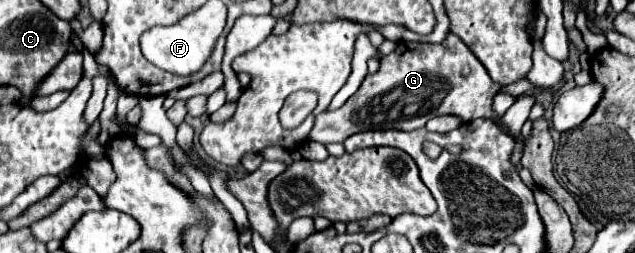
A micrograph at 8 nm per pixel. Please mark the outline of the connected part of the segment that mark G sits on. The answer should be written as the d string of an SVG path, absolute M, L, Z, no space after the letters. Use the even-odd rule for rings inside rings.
M451 32L441 44L399 42L391 54L381 58L379 70L365 76L361 88L343 108L323 112L315 118L309 140L321 144L343 143L351 134L387 128L409 132L441 114L455 114L465 122L473 118L491 118L501 124L501 118L491 110L491 98L499 88L501 86L489 78L485 66L475 58L467 44Z

